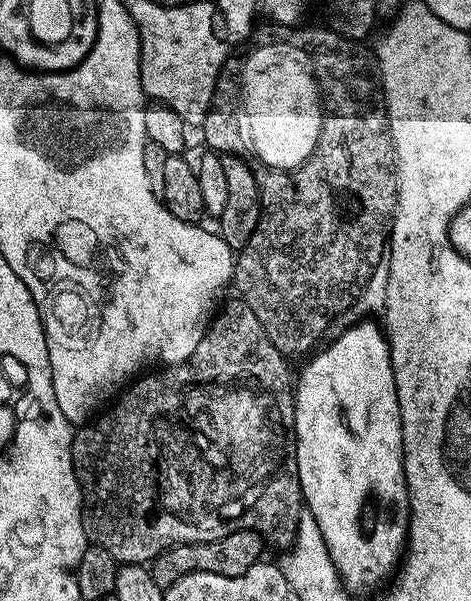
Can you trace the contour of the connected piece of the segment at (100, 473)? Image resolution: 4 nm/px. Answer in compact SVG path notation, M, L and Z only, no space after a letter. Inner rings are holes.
M235 299L231 305L225 305L221 306L220 312L211 320L210 328L200 339L200 347L192 351L187 361L182 361L178 365L167 365L157 371L142 375L147 375L147 377L139 376L121 394L122 405L118 405L118 409L107 408L99 412L93 420L83 424L73 434L70 442L70 467L76 479L82 478L88 499L86 500L86 514L83 515L86 530L89 530L90 537L94 537L92 545L98 545L104 551L108 551L118 563L127 565L150 563L174 545L199 545L209 541L219 541L232 535L237 529L254 529L257 533L261 533L269 544L271 541L276 548L282 549L281 551L289 550L294 542L298 515L304 509L302 484L298 478L298 464L296 463L294 401L272 401L274 395L278 395L278 391L292 389L292 375L290 379L290 369L286 366L289 364L287 358L283 357L280 351L276 351L264 327L260 327L260 319L256 319L252 307L248 307L241 299ZM250 391L252 391L252 399L256 399L258 395L270 395L270 401L248 401L246 397Z

